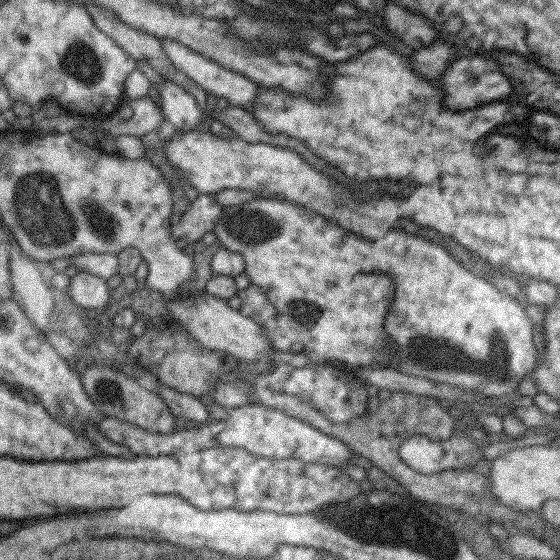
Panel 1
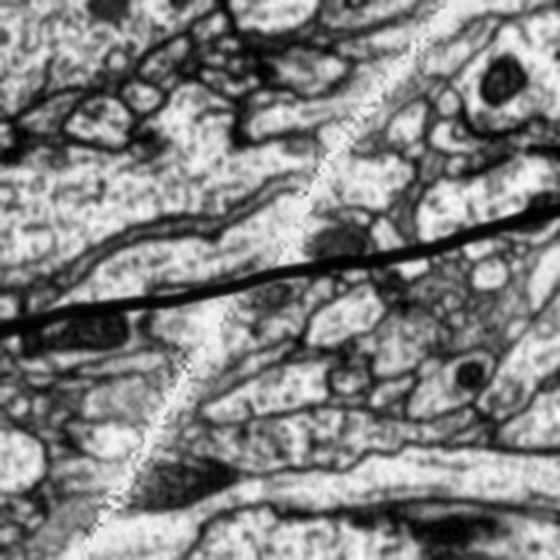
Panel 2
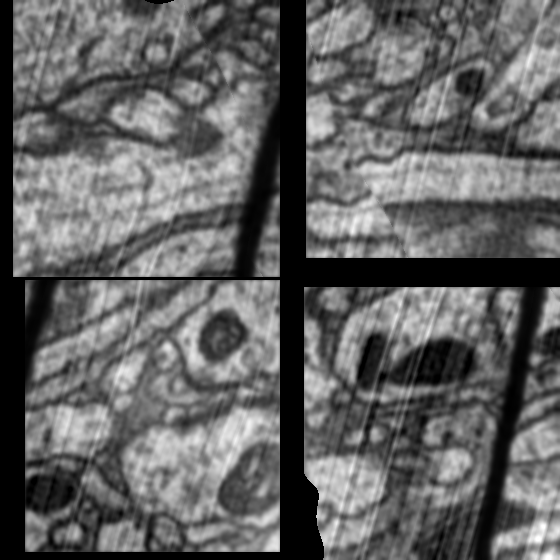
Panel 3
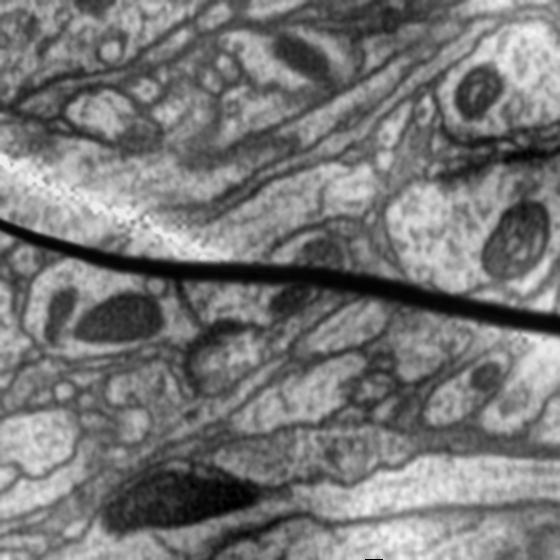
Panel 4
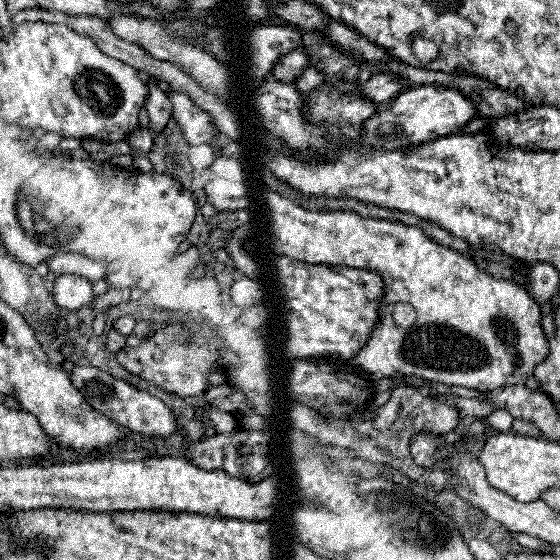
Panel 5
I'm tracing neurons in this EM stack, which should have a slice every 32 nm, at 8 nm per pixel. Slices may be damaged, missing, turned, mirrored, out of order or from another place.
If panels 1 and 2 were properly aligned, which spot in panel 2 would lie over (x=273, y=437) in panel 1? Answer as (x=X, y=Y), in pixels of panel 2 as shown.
(x=273, y=395)

